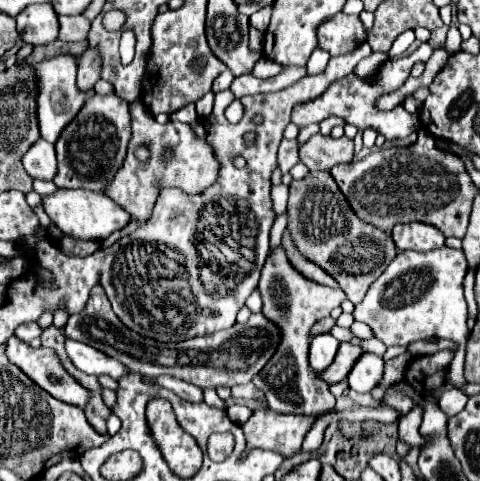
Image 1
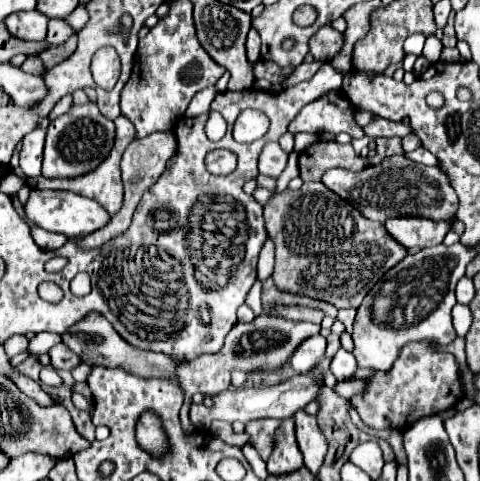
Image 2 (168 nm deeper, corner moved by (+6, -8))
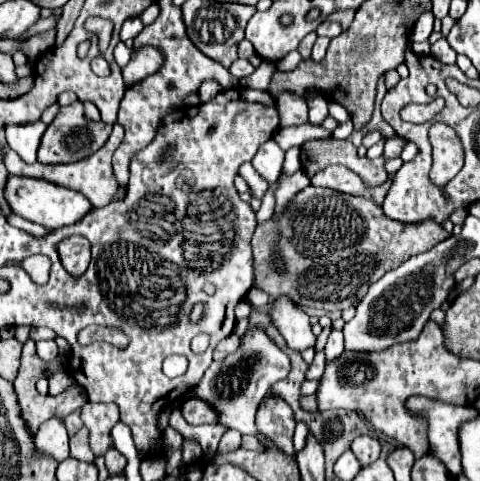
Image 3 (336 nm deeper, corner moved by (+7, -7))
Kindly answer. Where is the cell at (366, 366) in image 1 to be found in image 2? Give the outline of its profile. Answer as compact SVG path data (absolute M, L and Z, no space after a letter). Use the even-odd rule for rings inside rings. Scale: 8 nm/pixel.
M340 348L336 352L336 356L332 358L330 370L332 370L332 374L336 376L338 382L350 382L350 380L354 380L354 372L358 370L358 362L354 360L354 354Z

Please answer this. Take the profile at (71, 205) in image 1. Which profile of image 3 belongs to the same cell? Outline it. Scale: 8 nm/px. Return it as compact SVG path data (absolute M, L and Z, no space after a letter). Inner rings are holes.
M7 175L5 199L13 213L17 213L23 219L29 219L33 223L39 223L47 229L57 229L57 227L75 223L77 219L81 219L81 215L91 211L91 203L81 193L55 185L55 183L49 183L49 181L43 181L43 179L21 177L21 175Z

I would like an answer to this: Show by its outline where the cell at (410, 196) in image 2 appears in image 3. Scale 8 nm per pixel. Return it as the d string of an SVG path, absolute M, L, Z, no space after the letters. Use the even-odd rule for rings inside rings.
M325 167L311 177L311 185L329 187L329 189L349 193L349 195L369 195L375 203L381 205L391 179L393 177L389 177L385 181L385 185L381 185L381 187L365 187L365 183L361 183L361 179L357 175L353 175L353 171L349 171L345 167Z

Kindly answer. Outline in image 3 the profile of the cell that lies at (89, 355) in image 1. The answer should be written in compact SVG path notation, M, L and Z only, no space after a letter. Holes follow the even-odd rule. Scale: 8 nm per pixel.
M39 341L37 343L37 355L43 361L53 361L59 355L59 347L55 341Z

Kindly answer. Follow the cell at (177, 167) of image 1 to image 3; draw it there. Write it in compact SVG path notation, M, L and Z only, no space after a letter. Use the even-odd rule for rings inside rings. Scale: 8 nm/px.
M115 123L107 143L99 151L95 151L95 155L89 155L87 159L81 159L81 161L75 161L75 163L57 163L57 165L43 165L43 163L31 163L29 165L11 147L3 145L1 149L3 149L3 163L5 163L9 173L25 175L25 177L37 177L37 179L45 179L45 181L63 185L67 189L83 193L91 201L93 207L105 207L115 199L115 193L117 193L117 181L113 179L113 169L111 169L111 155L119 147L121 139L123 139L123 129L121 129L121 125Z

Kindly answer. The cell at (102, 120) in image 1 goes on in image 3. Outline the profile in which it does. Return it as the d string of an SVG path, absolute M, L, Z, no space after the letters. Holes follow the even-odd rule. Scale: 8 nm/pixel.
M75 101L67 107L61 107L57 113L57 119L53 119L53 123L49 123L47 131L41 137L37 161L53 165L53 163L73 163L73 161L85 159L103 147L103 143L109 139L109 133L111 133L111 125L105 125L103 121L99 121L99 123L87 121L83 115L83 103Z

